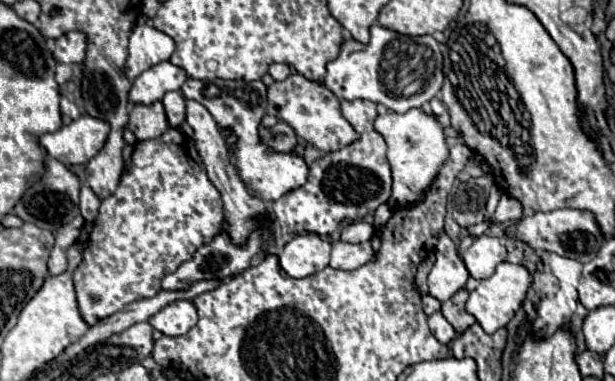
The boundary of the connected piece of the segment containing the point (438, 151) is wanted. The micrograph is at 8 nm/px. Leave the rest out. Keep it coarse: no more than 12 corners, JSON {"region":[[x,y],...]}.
{"region":[[422,109],[382,113],[392,205],[418,203],[448,159],[444,127]]}

